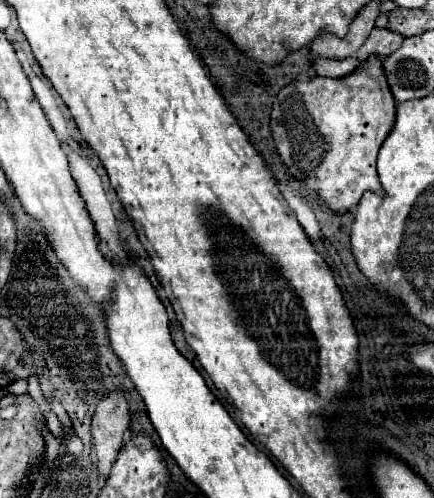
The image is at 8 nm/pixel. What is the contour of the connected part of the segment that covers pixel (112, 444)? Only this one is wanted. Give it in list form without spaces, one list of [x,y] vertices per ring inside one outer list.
[[[115,390],[111,396],[103,398],[97,404],[91,422],[93,448],[97,454],[97,472],[99,480],[105,482],[109,470],[123,446],[125,430],[129,428],[129,404],[121,390]]]

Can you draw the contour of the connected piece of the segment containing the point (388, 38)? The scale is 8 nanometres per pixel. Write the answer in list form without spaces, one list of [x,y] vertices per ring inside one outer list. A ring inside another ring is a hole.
[[[375,28],[369,34],[369,40],[361,46],[361,50],[357,52],[357,58],[363,62],[367,60],[369,54],[379,54],[379,56],[387,56],[391,52],[395,52],[401,44],[403,44],[403,36],[389,30],[389,28]]]

